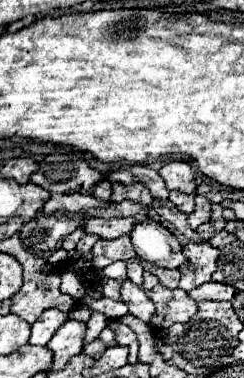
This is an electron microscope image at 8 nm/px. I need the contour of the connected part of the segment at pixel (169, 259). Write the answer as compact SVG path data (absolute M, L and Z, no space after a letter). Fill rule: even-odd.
M146 219L130 233L136 255L156 267L176 269L184 263L180 241L158 221Z

